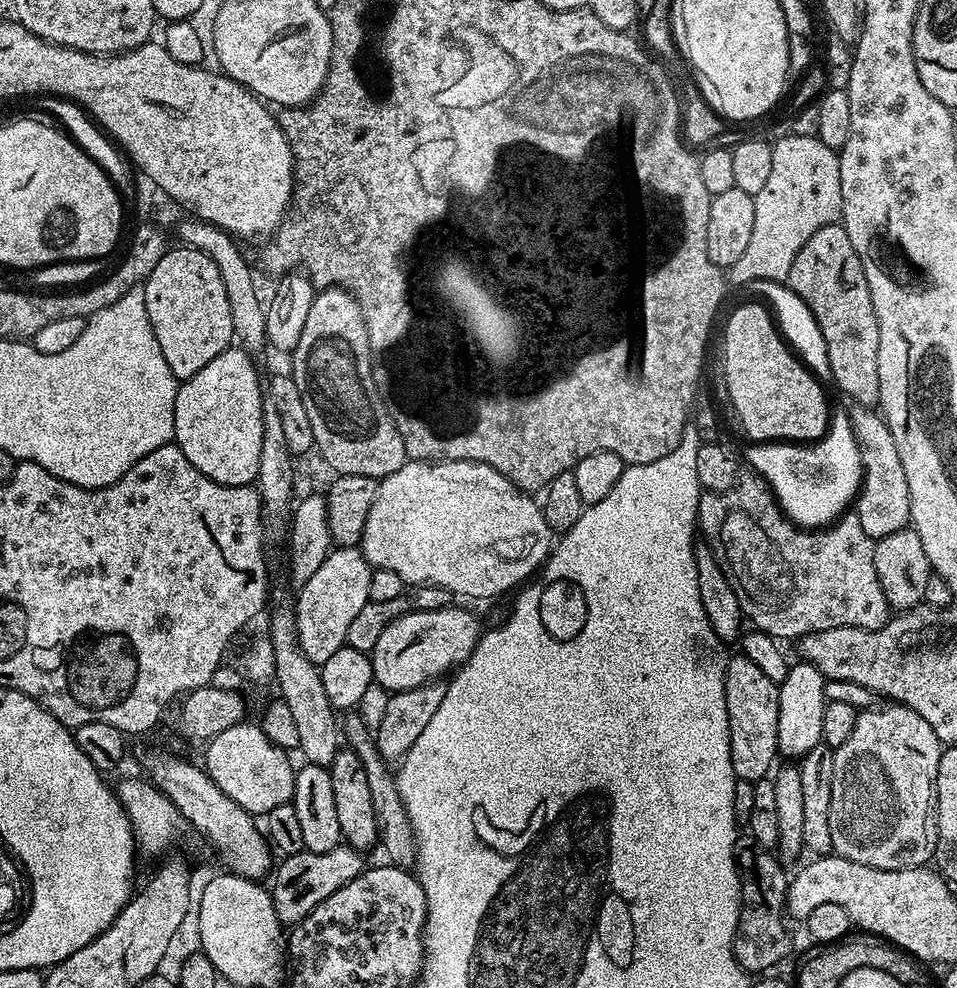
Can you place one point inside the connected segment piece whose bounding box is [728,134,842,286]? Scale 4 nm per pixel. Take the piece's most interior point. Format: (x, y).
(803, 193)

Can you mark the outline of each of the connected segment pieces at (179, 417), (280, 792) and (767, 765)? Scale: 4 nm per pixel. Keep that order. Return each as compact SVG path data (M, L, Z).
M229 346L176 390L174 443L190 458L190 466L222 486L252 484L258 474L262 402L266 392L255 362L240 346Z
M241 722L230 726L230 730L222 730L212 740L207 741L202 759L202 767L213 782L227 794L234 798L242 810L252 813L257 818L267 817L274 806L289 803L294 794L296 768L287 751L280 748L260 728L259 723Z
M746 655L729 659L724 672L726 682L726 714L730 726L730 754L737 780L763 780L773 771L778 760L778 698L780 685L766 677Z

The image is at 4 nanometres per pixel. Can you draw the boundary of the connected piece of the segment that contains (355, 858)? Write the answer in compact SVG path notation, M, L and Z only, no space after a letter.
M347 846L326 850L326 854L314 854L305 850L293 856L284 856L284 865L275 869L271 877L272 884L270 883L274 910L280 923L285 926L300 924L302 918L306 918L306 914L310 914L310 910L318 906L318 902L326 902L326 898L330 898L334 890L358 878L366 867L366 861L360 856L363 855L357 849Z

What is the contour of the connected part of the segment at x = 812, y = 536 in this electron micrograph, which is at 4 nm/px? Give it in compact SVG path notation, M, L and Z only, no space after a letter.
M744 474L737 479L734 486L725 492L705 492L700 493L700 504L696 508L696 518L699 531L709 548L712 549L714 558L718 558L718 566L722 566L722 574L734 586L734 594L738 594L741 613L753 620L755 627L761 632L779 638L781 641L792 640L802 636L808 636L818 630L830 630L831 628L865 628L866 630L878 630L890 619L890 609L886 602L886 594L882 594L882 586L878 582L878 570L874 570L874 538L862 530L862 522L854 514L845 514L835 521L831 526L825 526L819 530L809 530L801 528L792 523L780 505L776 503L771 488L761 476L755 474Z

